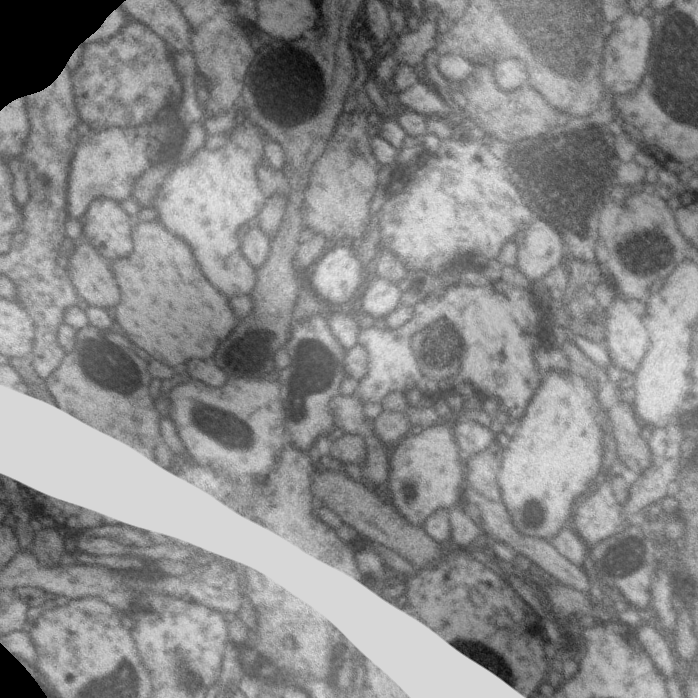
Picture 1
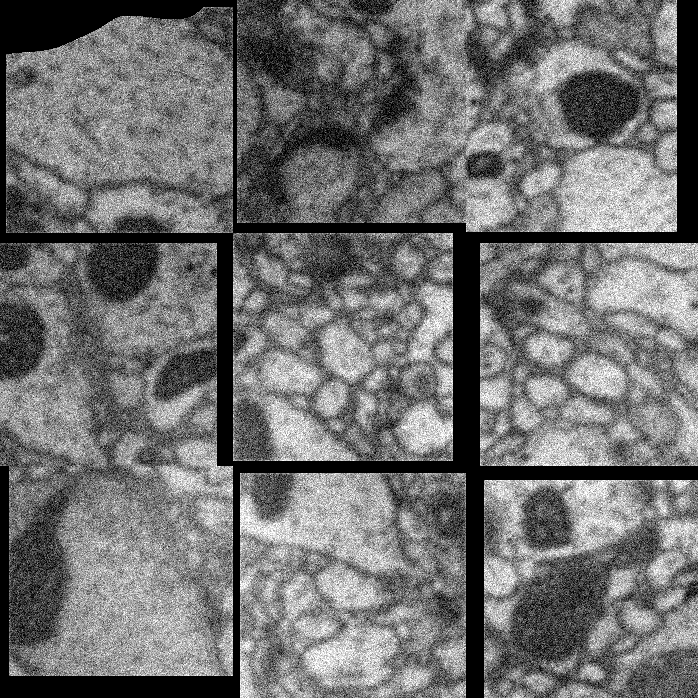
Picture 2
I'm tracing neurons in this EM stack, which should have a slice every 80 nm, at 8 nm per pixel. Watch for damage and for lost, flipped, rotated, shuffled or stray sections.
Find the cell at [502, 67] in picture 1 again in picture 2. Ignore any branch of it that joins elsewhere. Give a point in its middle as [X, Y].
[639, 620]

